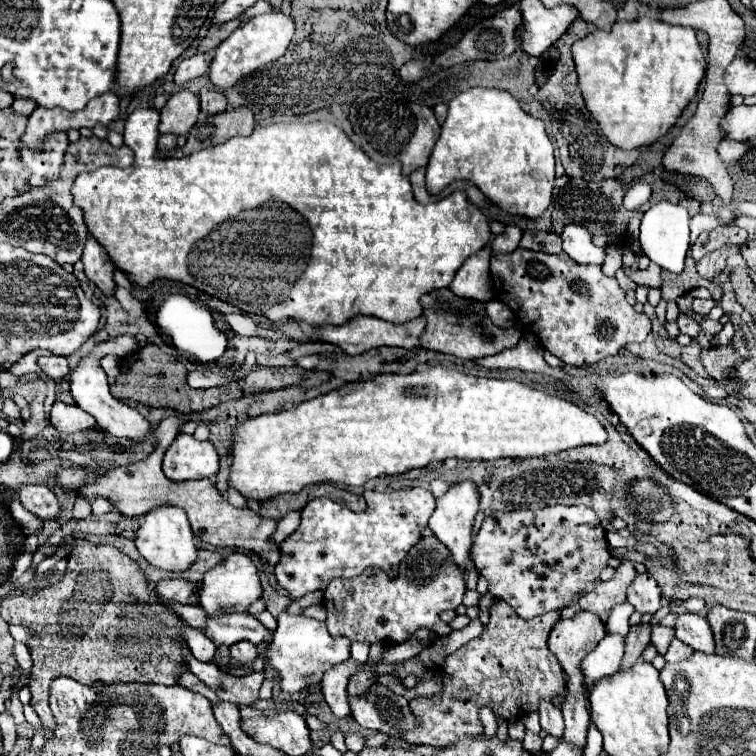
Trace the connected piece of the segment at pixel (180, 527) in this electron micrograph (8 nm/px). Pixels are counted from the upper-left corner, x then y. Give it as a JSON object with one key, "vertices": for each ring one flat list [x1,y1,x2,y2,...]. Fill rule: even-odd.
{"vertices":[[160,506,142,518,142,526,136,532,136,548,156,568,166,572,184,572,198,560,198,548,186,512,178,506]]}

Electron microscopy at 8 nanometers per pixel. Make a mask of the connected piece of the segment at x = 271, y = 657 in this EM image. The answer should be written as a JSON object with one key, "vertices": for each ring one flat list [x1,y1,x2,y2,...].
{"vertices":[[282,612,278,616,278,628,274,630,274,638,270,640,264,658,276,670,280,690,284,694,298,694,310,686,320,686,326,670,350,658,350,640,344,636,332,638,324,622,306,618,302,614,292,616]]}

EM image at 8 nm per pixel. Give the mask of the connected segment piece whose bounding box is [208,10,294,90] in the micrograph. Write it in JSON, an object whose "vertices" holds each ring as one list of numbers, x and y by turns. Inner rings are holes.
{"vertices":[[266,12,266,14,260,14,252,20,248,20,246,24,242,24,238,30,234,30,218,48,216,48,216,54,214,54,214,60,210,64,210,82,216,86,216,88,232,88,242,76,250,74,252,70,256,68,262,68,264,64,268,62,274,62,278,60,290,40,292,40,292,34,294,34,294,20,282,12]]}

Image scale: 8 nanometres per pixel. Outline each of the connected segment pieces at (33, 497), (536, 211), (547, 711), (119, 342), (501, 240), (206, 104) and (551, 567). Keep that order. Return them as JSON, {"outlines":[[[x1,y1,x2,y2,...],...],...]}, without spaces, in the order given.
{"outlines":[[[24,484,18,490,18,498,28,512,32,512,42,520,56,520,60,516,62,504,48,486]],[[470,88,458,94,448,108,448,118,426,166,426,188,430,194,442,192,454,180,470,180,500,210,512,216,538,218,552,202,554,148,544,130,544,122,526,114,518,100,494,88]],[[544,702,544,704,540,704,538,714,542,730,546,730,554,738,560,738,564,734,564,720,562,720,560,708,556,708,554,704]],[[116,336,116,338,106,338,106,340,98,342,98,344,76,364,76,368,72,370,72,374,70,374,70,392,72,392,72,396,74,396,74,400,76,400,76,404,78,404,84,412,92,414,102,430,106,430,106,432,112,434,112,436,126,438,126,440,130,440,130,442,140,444,140,442,144,442,144,438,148,438,148,436,152,434,150,422,148,422,138,410,130,408,128,404,116,400,116,398,110,394,110,386,108,386,108,380,106,380,106,372,104,372,102,366,100,366,100,360,102,360,104,356,108,356,108,354,112,354,112,356,126,356,126,354,130,354,130,352,136,350,136,348,138,348,138,346,136,346,134,336]],[[506,226,504,234,496,236,490,244,492,248,492,254,498,254,498,252,512,252,518,248,518,242,522,238,522,230,518,226]],[[204,88,204,90,200,90,200,108,202,108,202,112,206,112,206,114,220,114,220,112,224,112,226,110,226,98,224,98,224,94,222,92,218,92,218,90,214,90,214,88]],[[582,504,492,512,484,518,472,546,472,562,488,580,488,592,508,602,524,620,566,608,586,584,600,578,610,558,606,532,596,512]]]}

